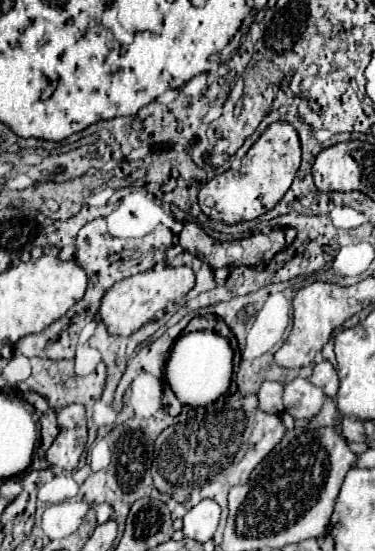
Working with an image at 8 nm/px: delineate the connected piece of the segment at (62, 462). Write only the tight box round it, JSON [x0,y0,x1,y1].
[47,428,87,470]

